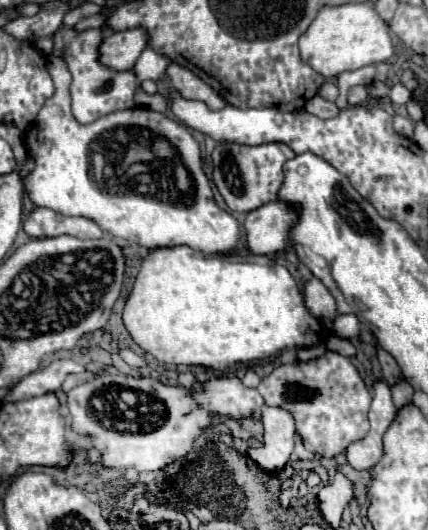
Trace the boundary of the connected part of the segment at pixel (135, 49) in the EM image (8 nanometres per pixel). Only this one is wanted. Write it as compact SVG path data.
M143 29L109 33L99 45L99 63L111 71L129 71L133 69L145 43L147 35Z

